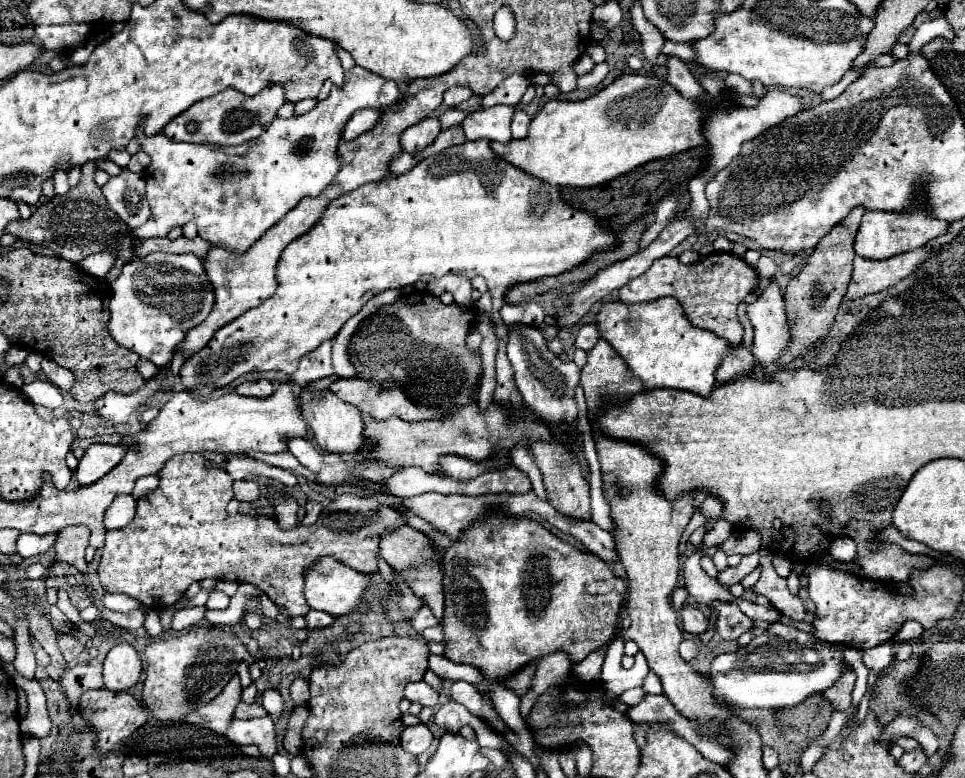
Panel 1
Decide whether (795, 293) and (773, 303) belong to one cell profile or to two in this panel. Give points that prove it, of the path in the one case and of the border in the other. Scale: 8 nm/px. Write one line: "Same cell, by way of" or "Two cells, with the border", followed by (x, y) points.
Two cells, with the border (782, 293), (784, 295), (784, 301)

